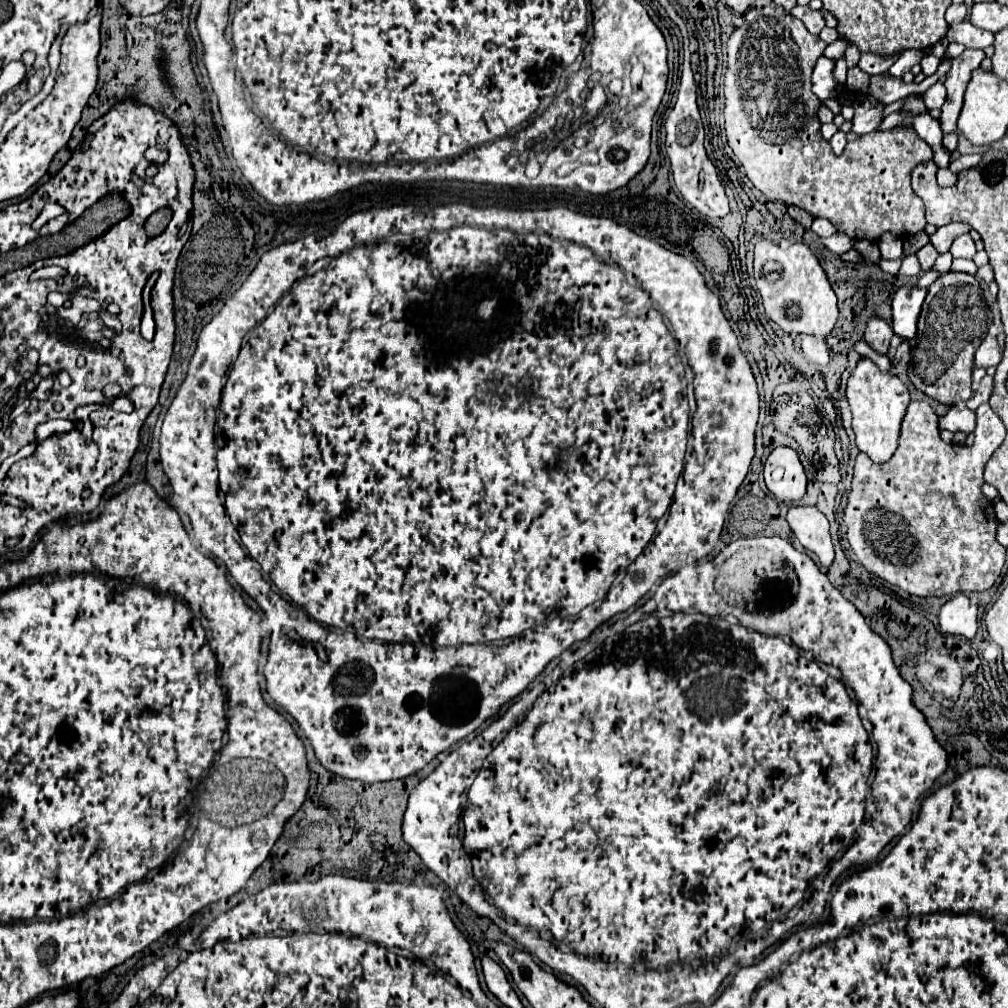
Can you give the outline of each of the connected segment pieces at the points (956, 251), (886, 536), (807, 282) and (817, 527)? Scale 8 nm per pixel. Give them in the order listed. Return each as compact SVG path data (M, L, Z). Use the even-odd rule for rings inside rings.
M970 235L956 237L956 241L952 243L950 253L952 253L954 259L972 259L976 255L976 247L974 247L972 237Z
M926 401L910 403L902 421L900 443L894 455L886 463L874 463L864 453L856 457L852 491L844 509L848 541L868 571L904 589L906 593L918 597L944 597L956 595L958 591L988 591L1002 573L1006 547L996 541L996 529L1000 523L994 513L994 503L982 493L982 485L986 461L1002 445L1006 427L988 403L982 403L976 413L978 423L974 445L946 445L938 433L938 415L934 409Z
M775 216L778 226L779 243L760 241L756 243L754 253L754 277L756 287L762 295L762 303L768 319L780 325L786 333L806 333L814 337L826 337L834 329L838 321L838 305L836 293L820 267L818 257L802 242L793 243L790 240L796 225L787 216ZM770 293L770 295L768 295Z
M790 507L786 521L790 523L796 539L820 557L824 567L832 565L834 561L834 545L830 537L830 525L824 513L816 507Z

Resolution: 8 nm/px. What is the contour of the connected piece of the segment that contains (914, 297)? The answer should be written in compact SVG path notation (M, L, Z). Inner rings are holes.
M900 287L894 293L892 301L892 329L898 337L912 341L918 333L918 317L922 311L926 291L924 289L910 289L910 287Z

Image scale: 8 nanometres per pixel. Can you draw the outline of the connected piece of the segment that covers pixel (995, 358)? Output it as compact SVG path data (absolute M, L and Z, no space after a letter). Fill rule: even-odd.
M986 335L984 341L982 341L982 345L980 345L978 351L976 351L974 367L984 367L984 369L988 369L990 365L998 365L1000 359L1002 359L1002 351L1000 351L1000 347L998 347L998 343L996 343L996 337Z

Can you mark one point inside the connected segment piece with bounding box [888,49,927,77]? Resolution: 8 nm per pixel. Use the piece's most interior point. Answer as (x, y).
(909, 58)

